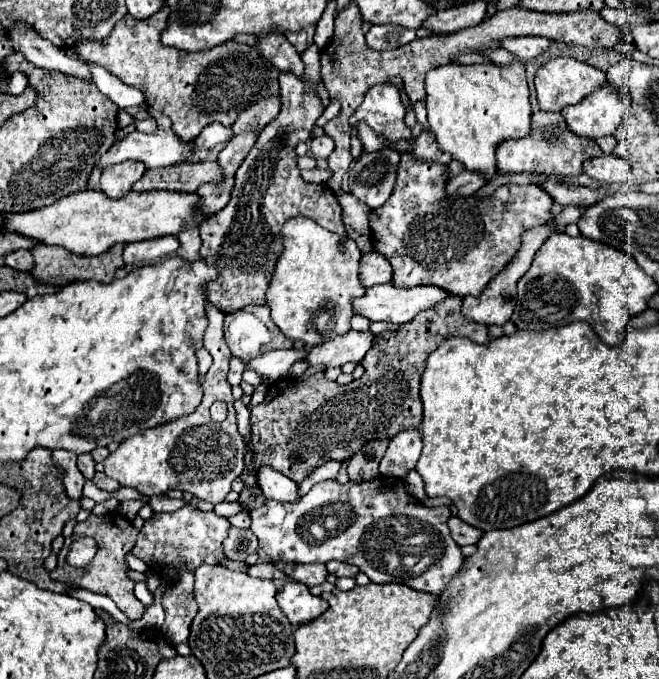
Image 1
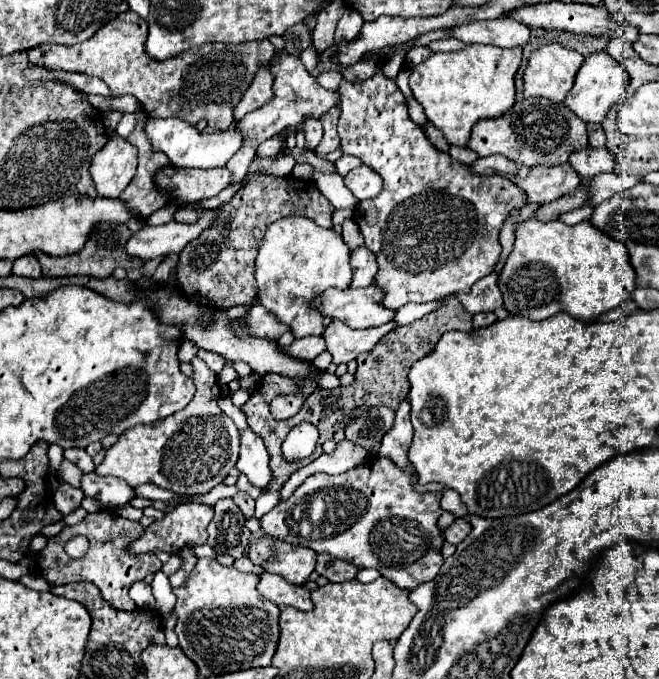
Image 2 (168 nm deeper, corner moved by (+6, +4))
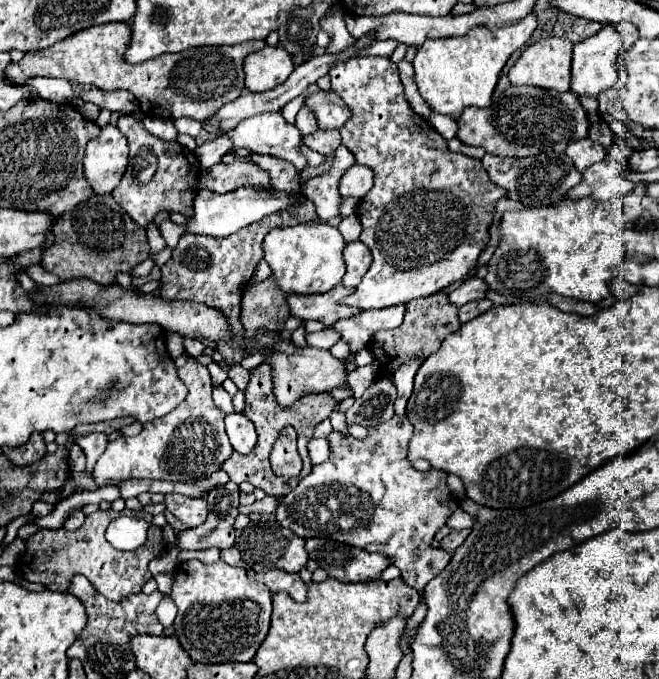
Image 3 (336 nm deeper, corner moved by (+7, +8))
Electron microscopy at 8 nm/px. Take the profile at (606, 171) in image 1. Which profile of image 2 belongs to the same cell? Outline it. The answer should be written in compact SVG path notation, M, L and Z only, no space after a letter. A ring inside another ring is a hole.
M586 148L570 154L570 166L580 174L580 178L592 178L604 172L612 172L616 166L614 156L606 148Z

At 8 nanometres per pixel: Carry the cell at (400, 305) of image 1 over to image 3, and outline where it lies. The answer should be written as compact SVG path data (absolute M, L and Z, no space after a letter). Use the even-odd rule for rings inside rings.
M335 286L325 294L311 294L311 296L289 294L287 296L289 314L301 320L319 320L323 326L333 326L337 320L351 318L353 314L361 312L341 304L341 298L345 298L345 294L351 294L351 290L345 286Z

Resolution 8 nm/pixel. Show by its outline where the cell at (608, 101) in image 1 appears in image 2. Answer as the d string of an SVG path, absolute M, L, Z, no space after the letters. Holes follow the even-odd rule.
M602 52L602 54L594 54L590 58L584 60L582 64L582 70L578 70L578 78L570 90L570 94L564 98L564 104L578 116L582 118L584 122L594 122L594 124L600 124L610 108L614 104L620 102L620 98L626 94L626 88L628 88L628 74L626 70L616 62L612 60L610 54Z

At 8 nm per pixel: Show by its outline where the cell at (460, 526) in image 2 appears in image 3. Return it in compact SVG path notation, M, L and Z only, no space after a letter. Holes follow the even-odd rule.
M451 530L449 536L445 536L445 538L441 540L439 548L447 550L447 552L453 552L453 550L457 550L457 548L465 542L467 534L469 534L469 530Z

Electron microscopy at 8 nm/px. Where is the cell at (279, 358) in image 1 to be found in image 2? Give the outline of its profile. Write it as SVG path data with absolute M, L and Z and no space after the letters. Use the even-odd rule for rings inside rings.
M306 336L302 340L294 340L290 346L280 346L280 348L290 358L296 358L296 360L302 360L302 362L310 362L326 350L322 336Z

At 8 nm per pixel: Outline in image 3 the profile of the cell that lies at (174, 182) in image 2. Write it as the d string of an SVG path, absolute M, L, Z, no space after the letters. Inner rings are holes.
M235 160L233 164L215 164L211 174L201 174L199 186L209 186L217 194L233 192L241 186L269 186L269 172L261 170L249 160Z

